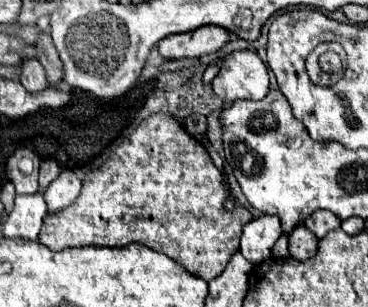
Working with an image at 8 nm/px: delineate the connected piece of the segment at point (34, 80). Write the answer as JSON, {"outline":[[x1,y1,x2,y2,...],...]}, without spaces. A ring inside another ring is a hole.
{"outline":[[29,60,23,62,23,74,21,74,21,84,29,90,29,92,41,92,45,88,49,88,49,82,45,78,45,68,37,62,37,60]]}

